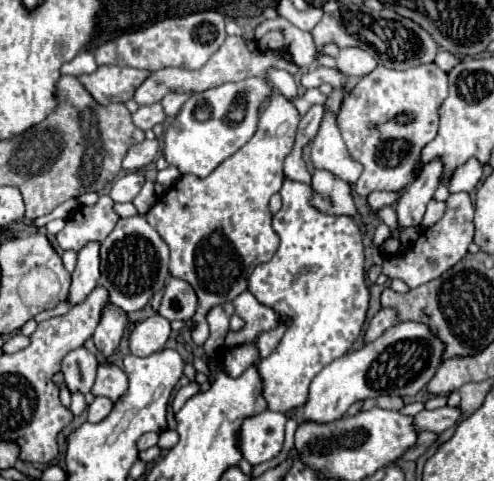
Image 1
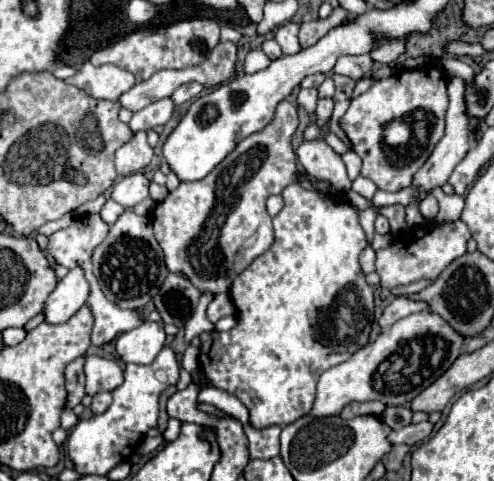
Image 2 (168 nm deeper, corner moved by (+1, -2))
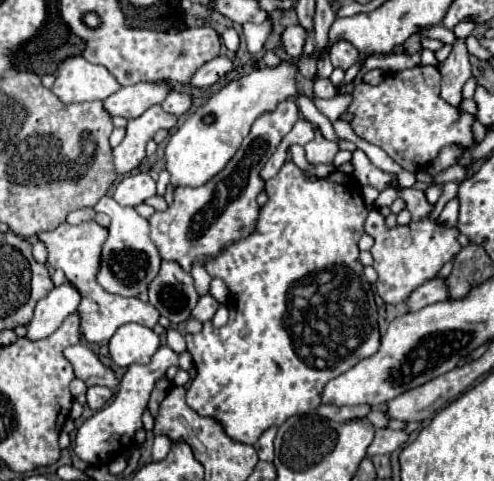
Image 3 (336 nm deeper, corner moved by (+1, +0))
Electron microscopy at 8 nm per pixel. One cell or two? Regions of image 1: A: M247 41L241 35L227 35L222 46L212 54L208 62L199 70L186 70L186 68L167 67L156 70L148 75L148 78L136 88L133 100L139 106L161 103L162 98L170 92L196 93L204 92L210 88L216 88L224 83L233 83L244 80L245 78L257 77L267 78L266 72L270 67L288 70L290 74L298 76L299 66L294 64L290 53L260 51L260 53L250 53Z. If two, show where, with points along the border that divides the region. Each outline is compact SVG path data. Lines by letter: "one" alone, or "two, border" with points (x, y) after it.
A: one

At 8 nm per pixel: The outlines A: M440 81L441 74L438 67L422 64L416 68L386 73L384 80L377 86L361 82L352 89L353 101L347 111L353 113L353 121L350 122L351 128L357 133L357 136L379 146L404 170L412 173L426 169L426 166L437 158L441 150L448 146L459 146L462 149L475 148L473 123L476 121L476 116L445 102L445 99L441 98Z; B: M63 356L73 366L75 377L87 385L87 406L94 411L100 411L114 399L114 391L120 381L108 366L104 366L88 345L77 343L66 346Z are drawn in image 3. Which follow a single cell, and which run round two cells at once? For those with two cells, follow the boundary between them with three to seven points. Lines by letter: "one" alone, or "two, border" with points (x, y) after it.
A: one
B: two, border (87, 386), (98, 384), (114, 390)

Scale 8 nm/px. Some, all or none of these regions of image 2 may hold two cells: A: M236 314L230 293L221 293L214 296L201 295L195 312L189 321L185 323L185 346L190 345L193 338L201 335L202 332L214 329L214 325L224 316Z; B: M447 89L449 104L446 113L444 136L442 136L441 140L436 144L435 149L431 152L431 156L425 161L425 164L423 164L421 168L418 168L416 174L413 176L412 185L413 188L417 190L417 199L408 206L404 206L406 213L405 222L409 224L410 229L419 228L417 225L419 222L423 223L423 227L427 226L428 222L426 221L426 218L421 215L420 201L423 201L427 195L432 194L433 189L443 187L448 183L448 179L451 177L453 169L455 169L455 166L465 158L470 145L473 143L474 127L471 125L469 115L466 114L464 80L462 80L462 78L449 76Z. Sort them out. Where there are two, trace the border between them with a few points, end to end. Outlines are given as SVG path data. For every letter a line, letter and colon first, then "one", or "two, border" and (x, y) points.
A: two, border (213, 297), (205, 311), (206, 317), (213, 325)
B: one

